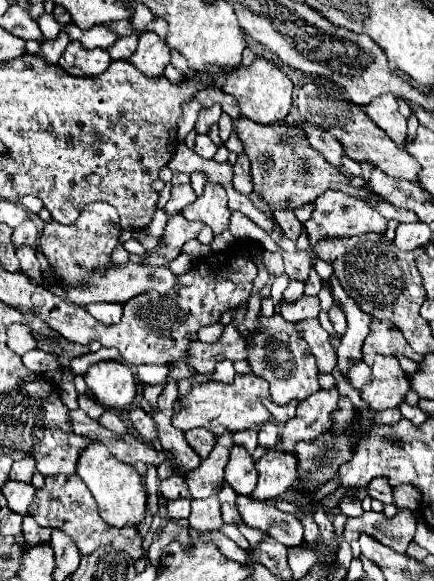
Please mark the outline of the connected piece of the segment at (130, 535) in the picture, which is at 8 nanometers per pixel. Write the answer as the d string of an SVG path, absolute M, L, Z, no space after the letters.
M77 475L45 477L45 485L41 489L37 489L27 515L33 517L37 521L37 525L41 525L41 527L59 529L65 535L69 535L75 541L81 555L87 555L103 545L115 545L115 549L129 553L133 559L139 559L139 533L137 533L137 529L133 529L133 527L115 529L115 527L107 525L97 513L97 503L95 503L91 491Z

